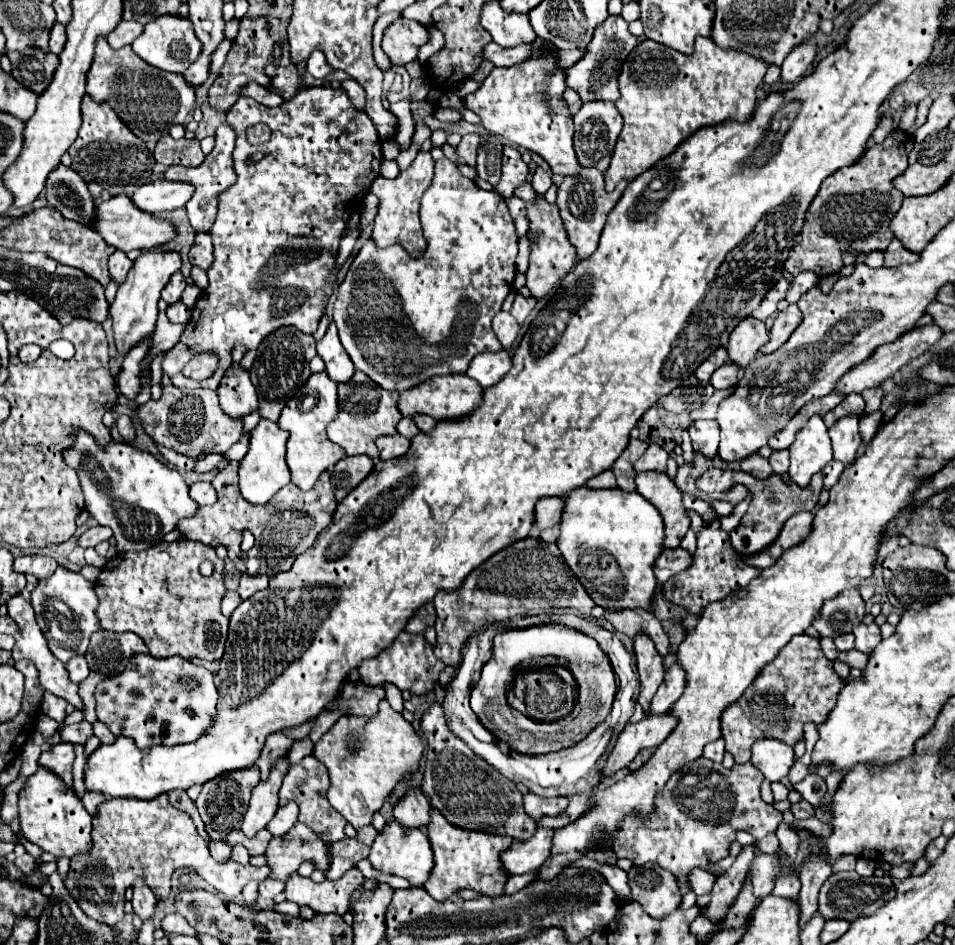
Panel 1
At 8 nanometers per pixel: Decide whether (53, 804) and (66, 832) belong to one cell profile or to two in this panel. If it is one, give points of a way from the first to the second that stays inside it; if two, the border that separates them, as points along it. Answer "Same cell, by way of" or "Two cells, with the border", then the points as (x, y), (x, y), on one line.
Same cell, by way of (60, 818)

